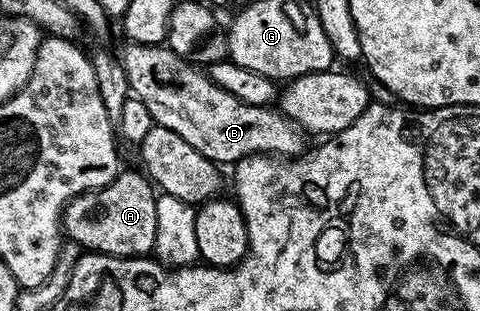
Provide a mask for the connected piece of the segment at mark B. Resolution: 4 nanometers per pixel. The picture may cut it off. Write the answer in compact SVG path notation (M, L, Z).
M133 42L125 47L118 59L125 70L131 97L146 104L155 125L178 132L190 148L198 148L212 162L235 164L254 154L287 160L305 153L305 131L279 109L242 104L238 96L218 88L199 65L180 58L167 45L143 46Z

